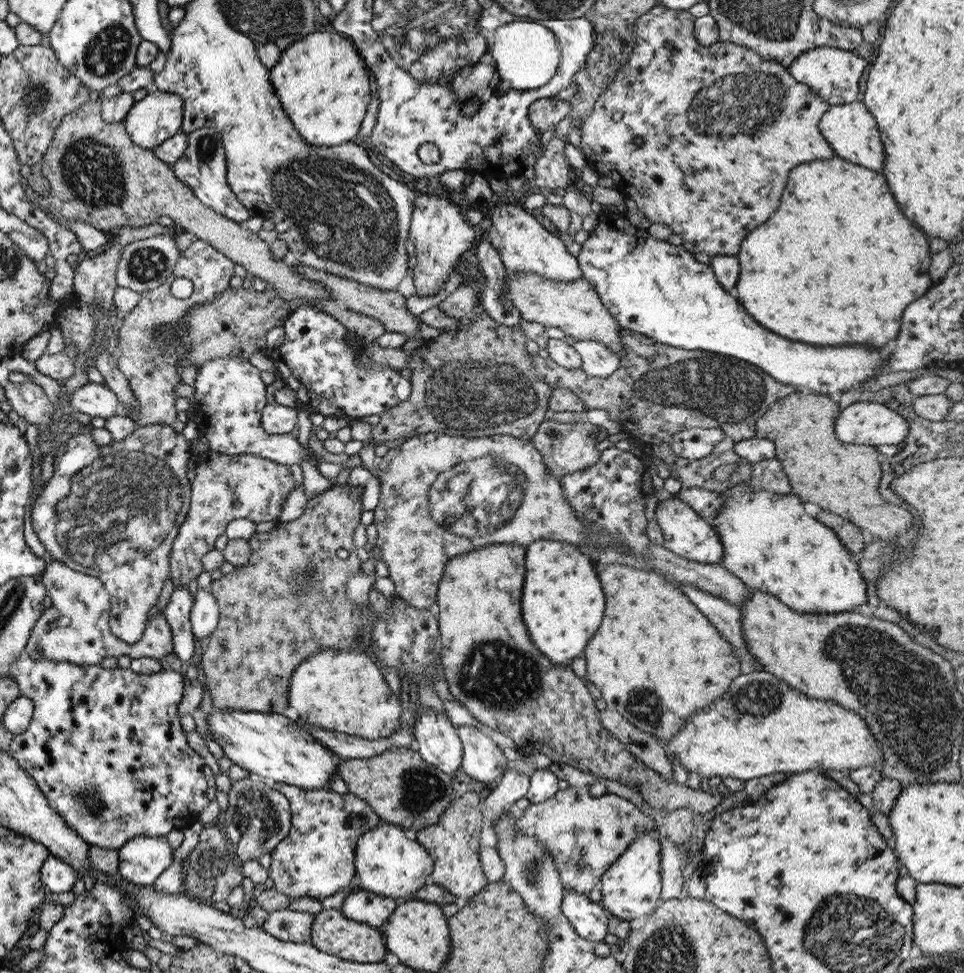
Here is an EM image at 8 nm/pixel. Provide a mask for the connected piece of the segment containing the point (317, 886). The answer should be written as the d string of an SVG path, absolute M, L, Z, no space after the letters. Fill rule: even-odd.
M269 783L273 790L287 798L290 811L290 826L287 836L275 844L270 853L270 865L267 875L273 881L272 888L279 893L295 900L307 896L321 902L326 896L343 889L355 875L355 845L361 834L379 825L379 818L369 809L369 806L357 798L355 794L339 795L330 789L305 790L285 783Z

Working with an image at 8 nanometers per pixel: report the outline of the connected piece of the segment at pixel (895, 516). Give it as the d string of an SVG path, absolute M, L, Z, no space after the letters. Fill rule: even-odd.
M798 389L795 393L773 402L765 414L755 420L754 436L773 442L774 458L781 463L783 473L791 485L792 494L799 497L801 502L817 504L822 510L841 516L859 529L867 530L879 540L901 540L905 536L903 532L911 526L913 518L907 510L883 501L883 497L879 495L877 484L881 477L881 456L876 447L845 444L837 439L833 426L839 412L839 406L832 401L832 397Z

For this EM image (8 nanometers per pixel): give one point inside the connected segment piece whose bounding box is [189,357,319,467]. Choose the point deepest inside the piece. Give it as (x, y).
(228, 396)

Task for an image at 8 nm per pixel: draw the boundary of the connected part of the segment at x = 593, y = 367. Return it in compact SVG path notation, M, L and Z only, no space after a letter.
M577 341L572 346L580 356L580 368L591 378L605 378L618 368L620 358L594 341Z

